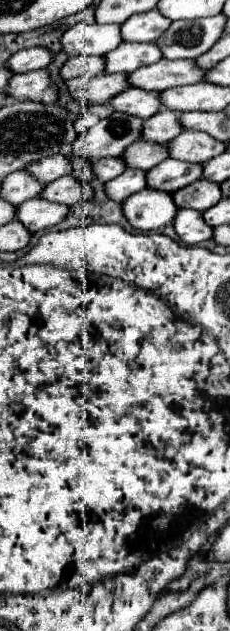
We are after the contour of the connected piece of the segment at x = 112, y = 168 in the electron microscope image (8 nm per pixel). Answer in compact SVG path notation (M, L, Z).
M111 157L111 159L99 159L95 165L91 165L91 173L99 179L99 181L107 181L113 179L115 175L121 175L125 171L125 163L119 161L119 157Z

